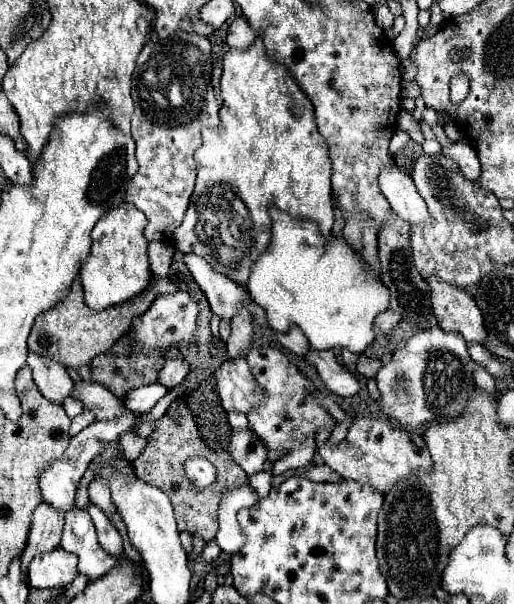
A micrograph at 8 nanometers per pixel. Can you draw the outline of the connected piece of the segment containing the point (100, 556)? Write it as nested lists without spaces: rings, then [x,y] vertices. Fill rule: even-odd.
[[[69,510],[61,534],[61,548],[77,554],[81,568],[79,572],[85,574],[89,580],[105,576],[117,564],[117,560],[99,546],[97,532],[87,510]]]

